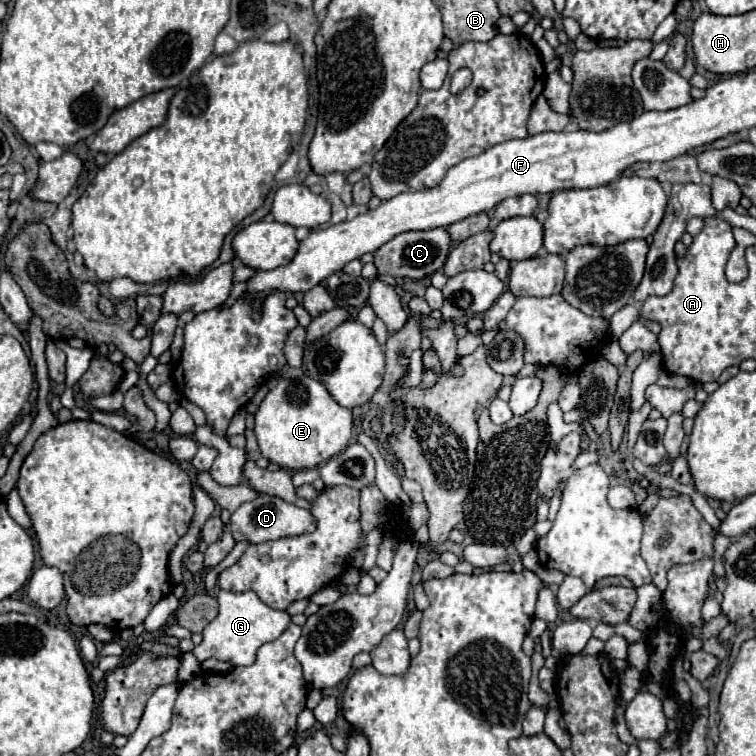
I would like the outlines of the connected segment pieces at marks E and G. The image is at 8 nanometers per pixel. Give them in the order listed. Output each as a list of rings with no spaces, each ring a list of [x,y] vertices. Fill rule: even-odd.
[[[306,375],[296,379],[284,377],[276,381],[258,407],[254,435],[260,453],[268,461],[292,471],[312,469],[348,447],[352,437],[352,413],[350,409],[340,407],[316,379]]]
[[[220,591],[218,593],[218,617],[202,631],[202,643],[194,647],[196,659],[202,663],[210,657],[218,661],[226,661],[232,665],[252,665],[256,659],[256,651],[270,641],[276,641],[288,627],[292,619],[286,611],[278,611],[268,607],[258,599],[254,591],[232,593]]]

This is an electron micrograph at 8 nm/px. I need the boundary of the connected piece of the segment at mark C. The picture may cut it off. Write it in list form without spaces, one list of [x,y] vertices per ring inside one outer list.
[[[428,229],[428,231],[406,231],[384,243],[374,253],[374,263],[378,267],[378,273],[392,275],[392,277],[408,277],[408,279],[422,279],[442,269],[448,251],[452,245],[452,237],[448,229]]]

